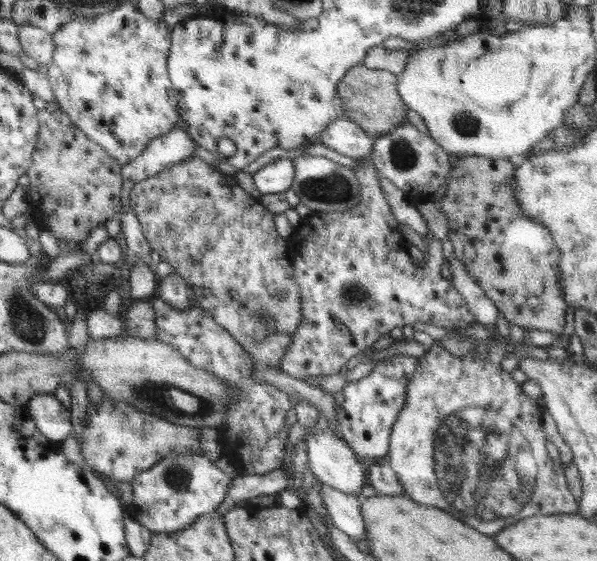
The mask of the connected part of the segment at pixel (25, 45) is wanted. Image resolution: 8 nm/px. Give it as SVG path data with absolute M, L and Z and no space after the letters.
M28 23L19 26L18 38L24 53L32 57L39 66L45 66L55 55L55 36L41 27Z

